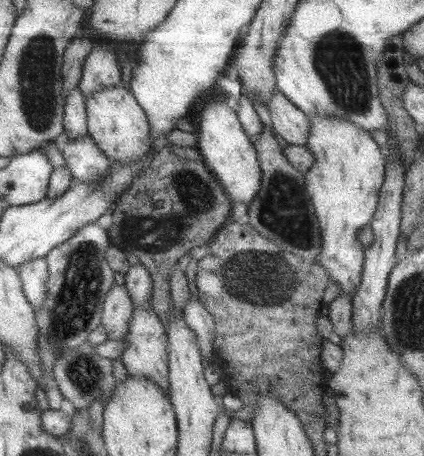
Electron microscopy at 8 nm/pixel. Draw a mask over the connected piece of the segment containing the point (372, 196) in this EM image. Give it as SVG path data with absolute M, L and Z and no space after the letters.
M312 117L309 119L311 125L310 136L306 146L314 154L314 164L306 174L307 191L310 193L314 210L319 220L321 232L321 248L317 263L327 270L329 278L339 284L339 289L344 292L355 292L354 288L359 286L362 280L364 266L365 247L358 240L361 228L372 222L376 212L379 192L382 188L387 159L384 149L372 139L370 132L336 117Z

